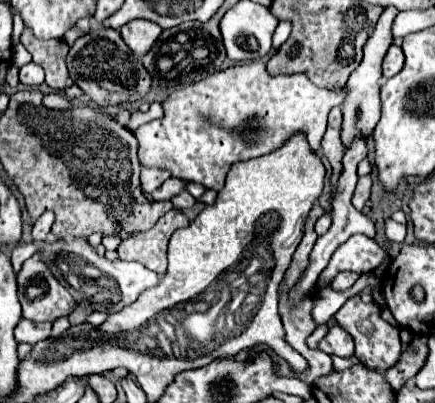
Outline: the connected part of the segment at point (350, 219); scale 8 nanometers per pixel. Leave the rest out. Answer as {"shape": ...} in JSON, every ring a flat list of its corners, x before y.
{"shape":[[354,136,354,144,348,144,344,148,344,156,342,156,342,172,340,172,340,178,338,178,338,184,336,184,336,194,332,198,332,226,326,234,322,234,316,244,314,244,314,250,310,252,310,262,306,266,306,272,302,274,302,280,298,280,298,288,294,288,294,292,298,292,298,296,304,296,304,294,310,294,312,286,316,284,320,272,328,266,330,262,330,256,334,254,334,250,348,240,348,236,356,234,356,232,362,232,370,238,374,238,374,224,368,216,364,216,362,212,358,212,354,206,352,206,352,194,354,194,354,188,356,188,356,182,358,182,358,176,356,176,356,166,360,160,364,160,368,154,366,150,366,144,362,142,362,136]]}

